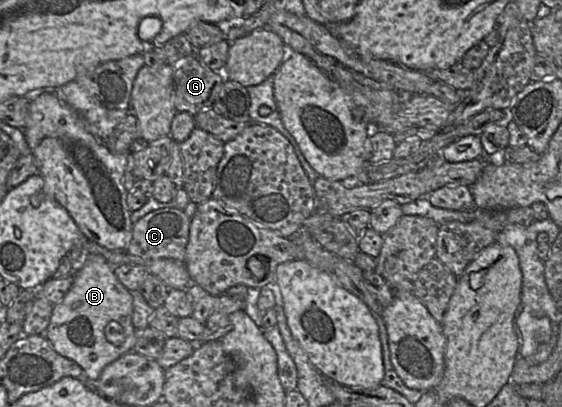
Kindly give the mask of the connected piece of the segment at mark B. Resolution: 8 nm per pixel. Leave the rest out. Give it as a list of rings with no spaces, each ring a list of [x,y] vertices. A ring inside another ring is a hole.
[[[85,254],[82,265],[74,271],[73,284],[62,301],[54,305],[44,336],[60,355],[75,361],[89,380],[97,381],[105,366],[133,350],[136,342],[132,323],[133,297],[116,277],[113,267],[98,254]]]

